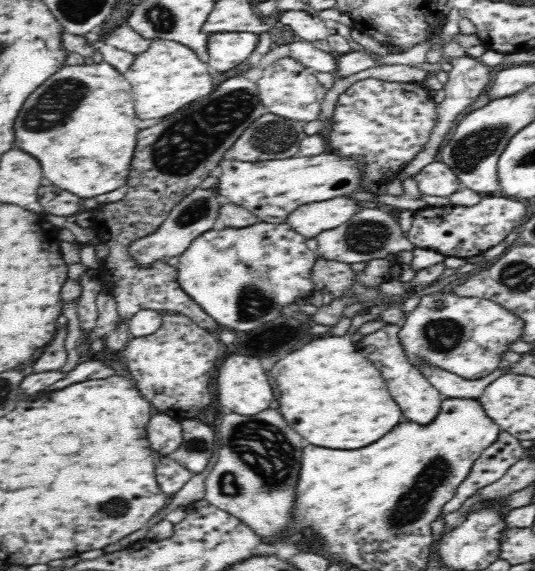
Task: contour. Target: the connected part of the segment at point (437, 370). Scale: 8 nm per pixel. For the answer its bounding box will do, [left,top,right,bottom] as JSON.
[415,357,510,400]

